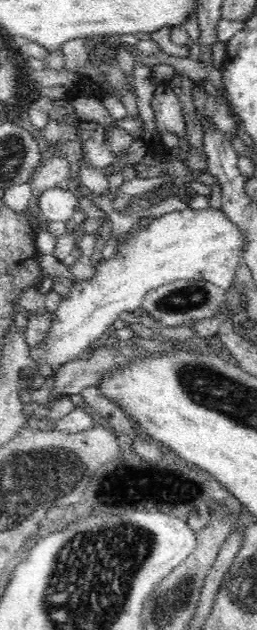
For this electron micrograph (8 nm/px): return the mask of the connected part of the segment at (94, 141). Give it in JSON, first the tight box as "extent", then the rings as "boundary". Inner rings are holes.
{"extent":[79,121,122,171],"boundary":[[[80,121],[79,126],[81,138],[83,139],[81,152],[84,160],[92,168],[102,171],[103,168],[122,159],[122,156],[114,156],[112,151],[106,146],[104,141],[106,126],[104,124],[94,121]]]}

